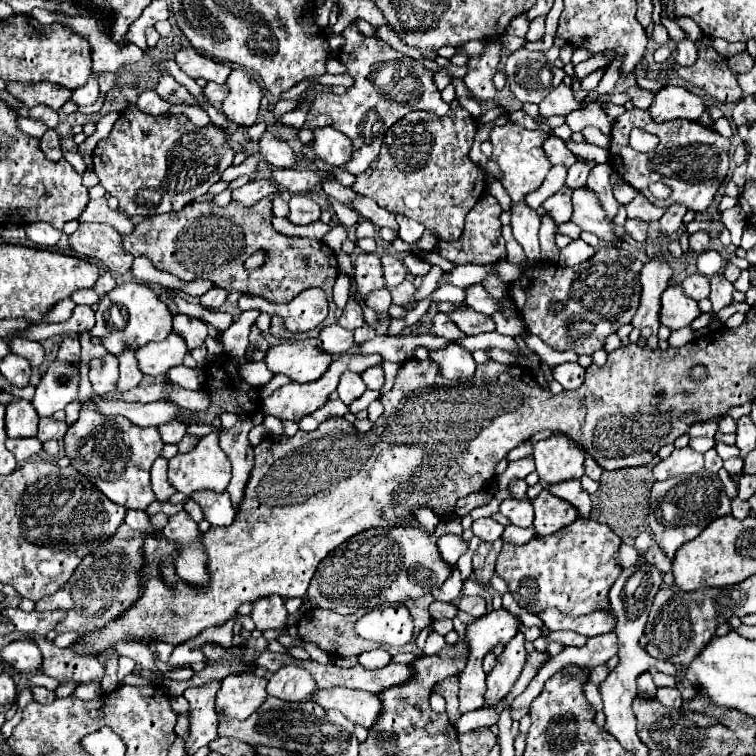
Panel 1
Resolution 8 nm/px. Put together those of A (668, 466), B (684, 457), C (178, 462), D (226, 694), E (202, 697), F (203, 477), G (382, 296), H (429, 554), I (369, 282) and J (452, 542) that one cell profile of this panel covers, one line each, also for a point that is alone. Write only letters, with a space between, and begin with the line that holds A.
A B
C F
D
E
G
H
I
J

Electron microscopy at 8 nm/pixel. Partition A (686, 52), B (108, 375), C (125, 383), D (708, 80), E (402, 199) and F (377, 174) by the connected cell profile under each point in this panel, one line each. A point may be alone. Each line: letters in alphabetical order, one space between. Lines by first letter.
A
B
C
D
E F

